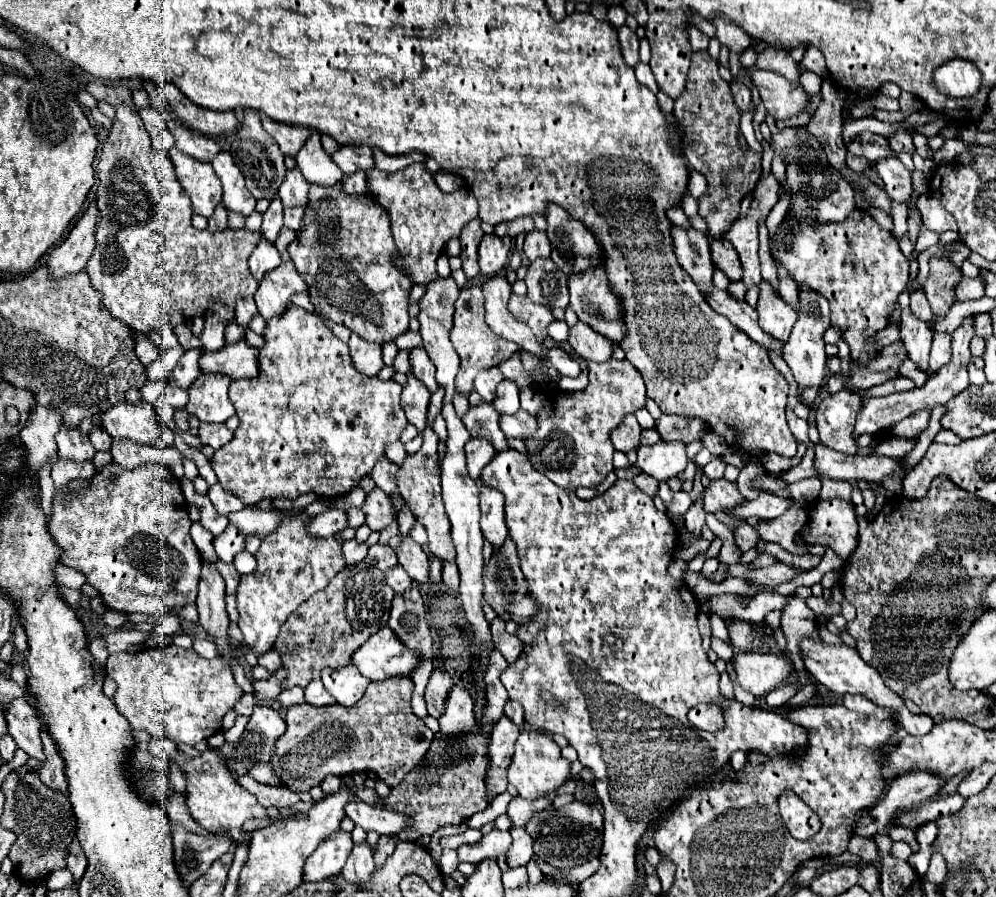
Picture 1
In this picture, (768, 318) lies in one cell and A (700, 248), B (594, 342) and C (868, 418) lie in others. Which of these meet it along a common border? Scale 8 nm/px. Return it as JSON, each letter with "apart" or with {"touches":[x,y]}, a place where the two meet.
{"A":"apart","B":"apart","C":"apart"}

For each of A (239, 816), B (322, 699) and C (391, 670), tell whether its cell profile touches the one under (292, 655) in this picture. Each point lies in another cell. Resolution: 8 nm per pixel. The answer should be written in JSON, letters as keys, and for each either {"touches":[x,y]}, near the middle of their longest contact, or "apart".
{"A":"apart","B":{"touches":[311,680]},"C":{"touches":[364,641]}}

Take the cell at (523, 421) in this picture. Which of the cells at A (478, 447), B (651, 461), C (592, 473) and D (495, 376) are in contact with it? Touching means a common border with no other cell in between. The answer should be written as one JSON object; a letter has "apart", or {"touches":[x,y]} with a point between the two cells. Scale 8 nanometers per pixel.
{"A":"apart","B":"apart","C":{"touches":[535,430]},"D":"apart"}

